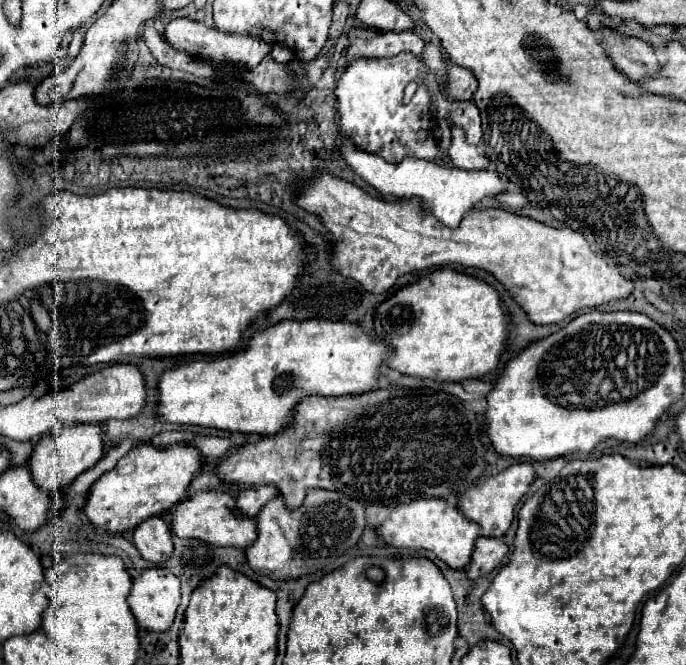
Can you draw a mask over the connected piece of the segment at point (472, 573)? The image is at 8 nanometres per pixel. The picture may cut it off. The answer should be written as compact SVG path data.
M478 537L474 543L472 559L466 567L466 575L470 579L478 579L492 569L496 569L504 559L508 557L508 547L502 539L492 539L492 537Z

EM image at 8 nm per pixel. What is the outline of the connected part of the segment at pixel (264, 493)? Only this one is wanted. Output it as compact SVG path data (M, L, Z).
M250 487L244 491L238 491L236 495L236 509L242 515L248 517L256 517L258 511L262 509L262 505L270 499L274 499L278 495L276 487Z

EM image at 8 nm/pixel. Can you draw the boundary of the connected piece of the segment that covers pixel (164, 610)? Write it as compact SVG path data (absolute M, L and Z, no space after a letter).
M146 569L134 579L128 605L146 631L168 631L180 605L180 581L168 569Z

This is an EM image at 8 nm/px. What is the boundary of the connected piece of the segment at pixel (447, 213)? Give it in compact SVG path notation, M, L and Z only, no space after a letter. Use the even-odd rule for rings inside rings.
M338 133L338 141L340 141L342 159L368 185L372 185L382 195L418 197L418 199L422 199L426 211L430 211L446 227L458 227L458 223L462 221L462 215L466 211L470 211L474 205L478 205L484 197L496 197L504 189L500 177L496 175L496 171L464 171L464 169L456 169L452 165L422 161L422 159L412 159L412 157L404 159L398 165L392 165L392 163L384 161L380 155L370 155L370 153L358 151L340 133Z

